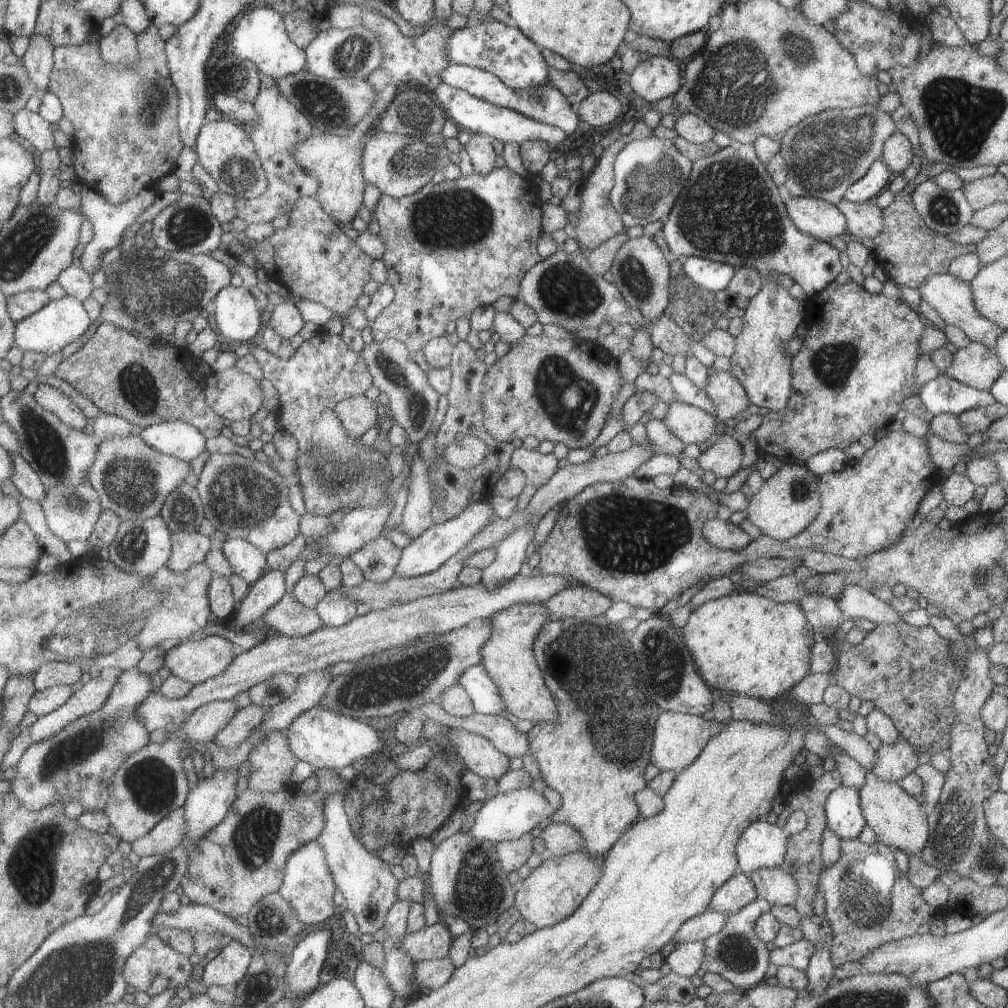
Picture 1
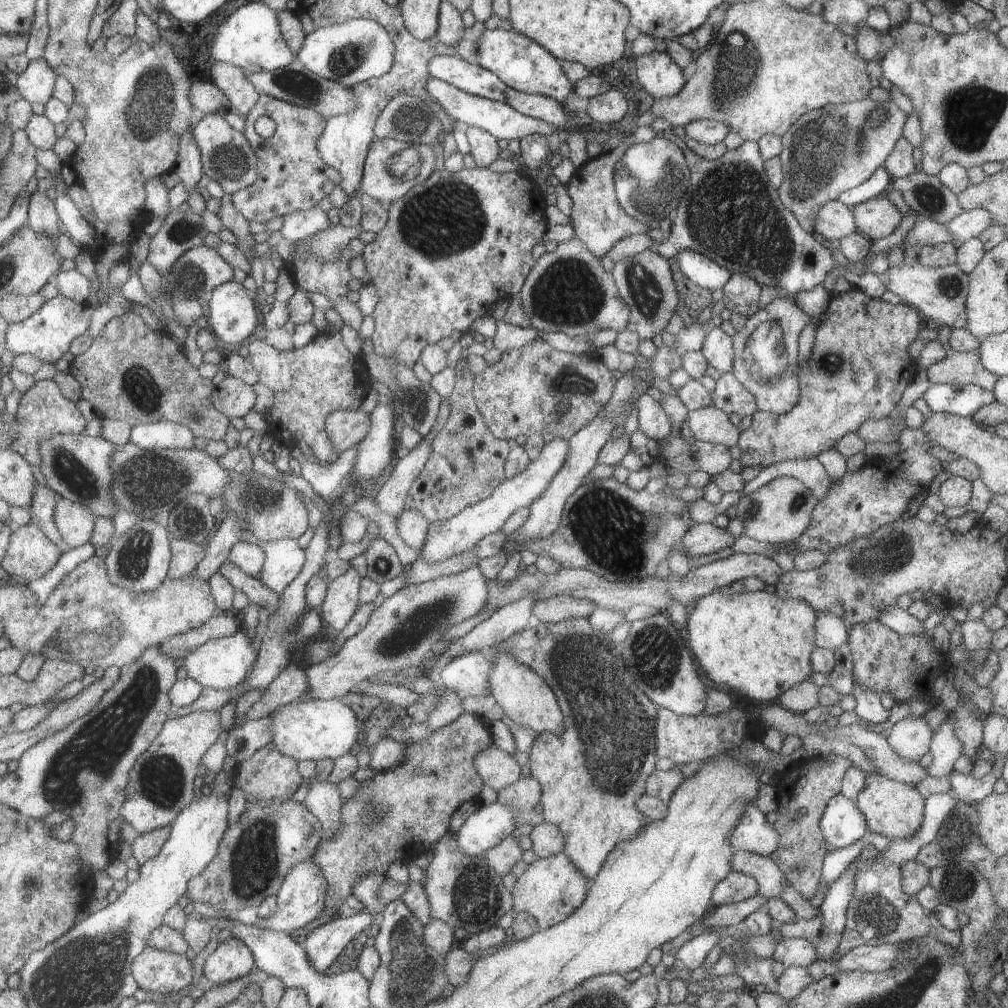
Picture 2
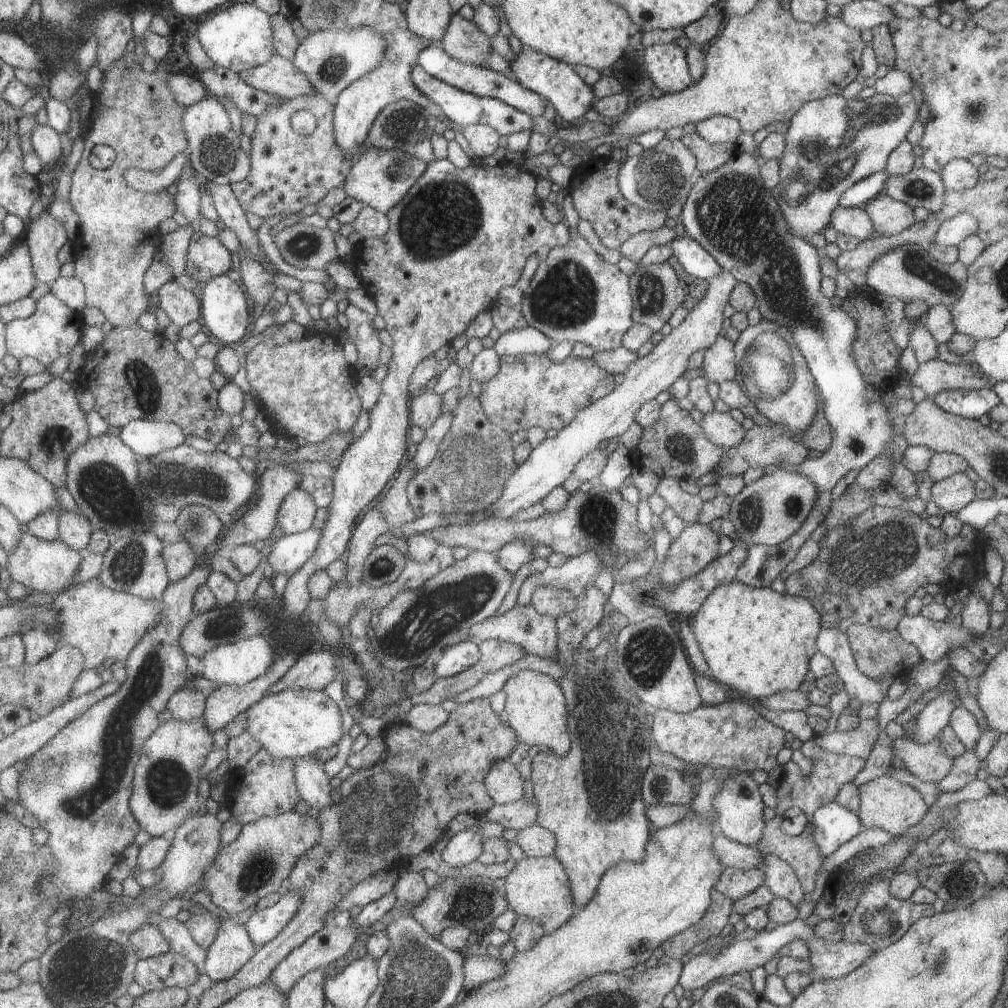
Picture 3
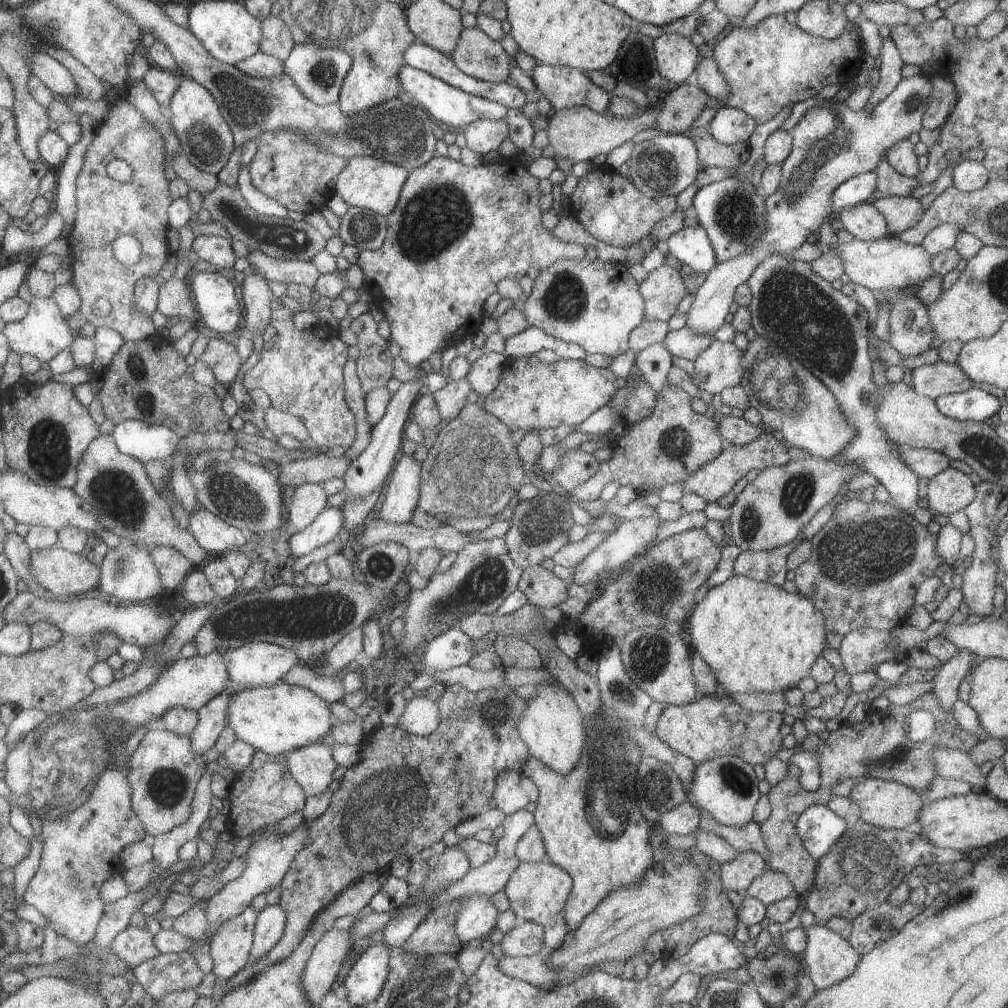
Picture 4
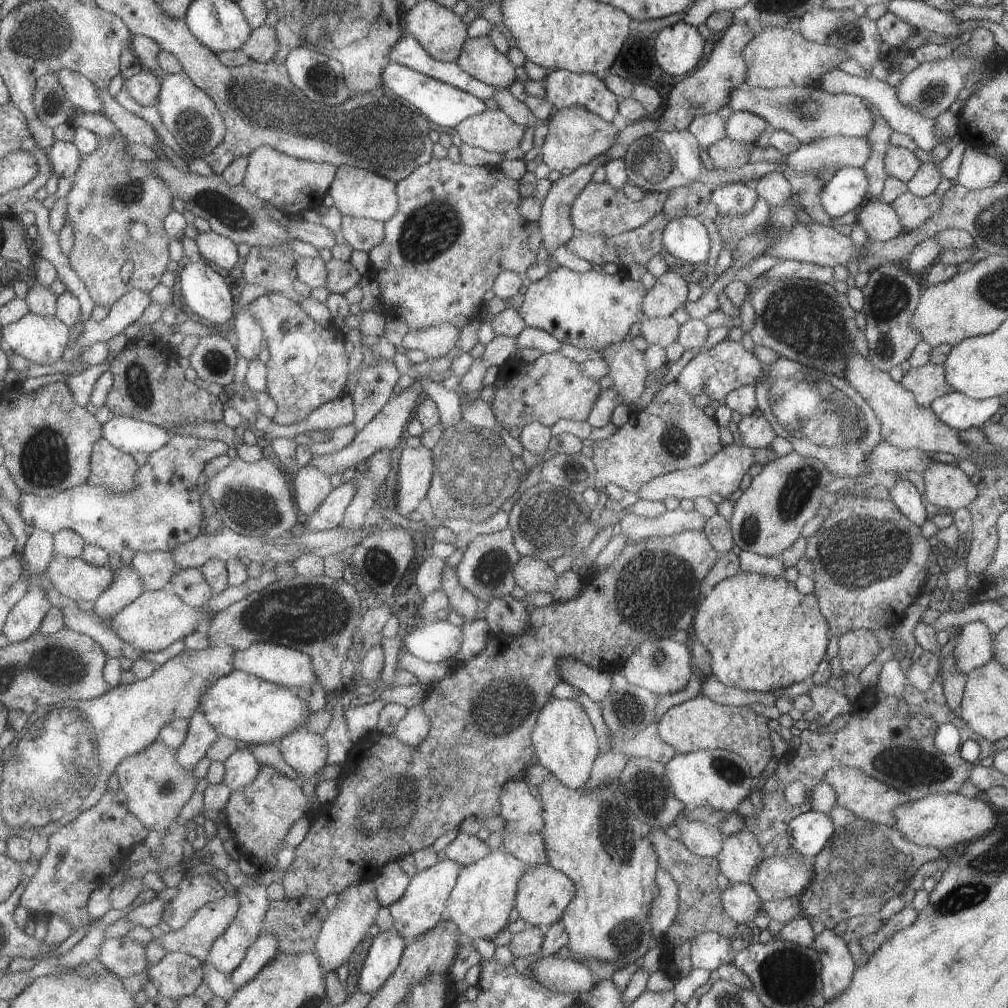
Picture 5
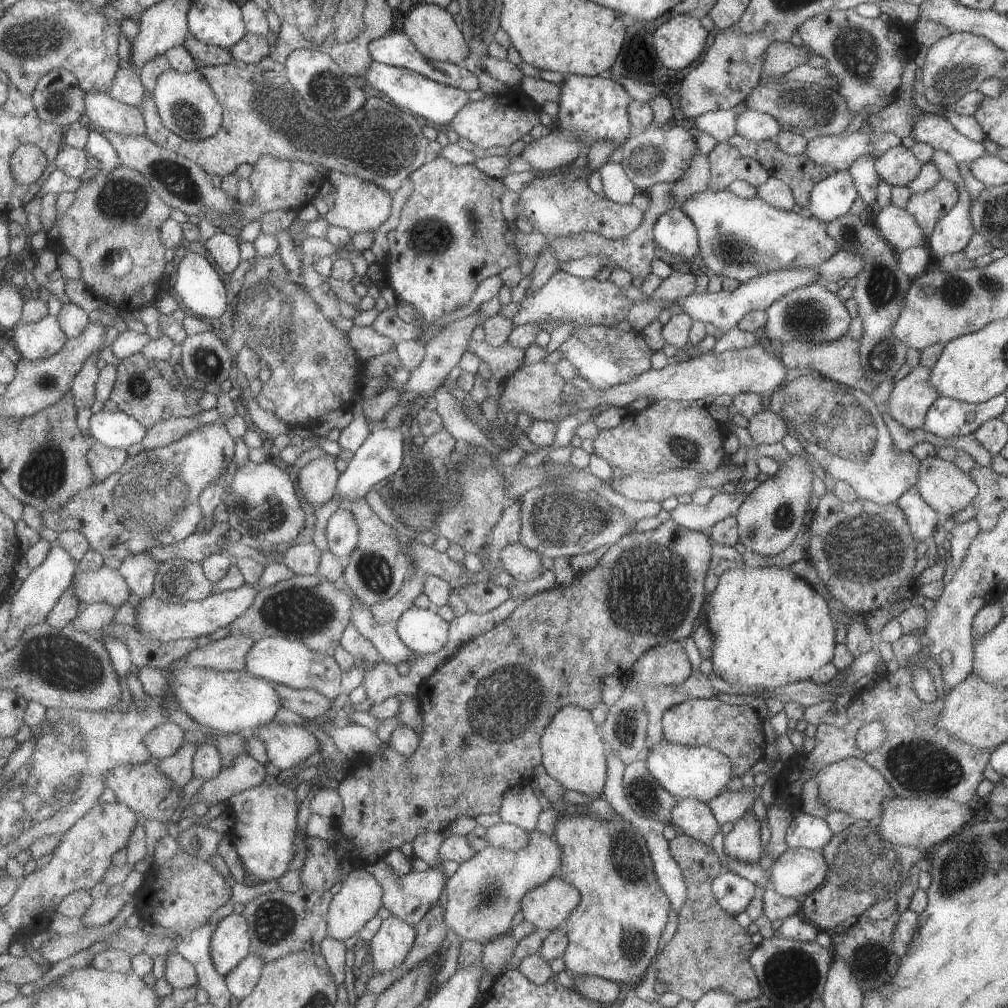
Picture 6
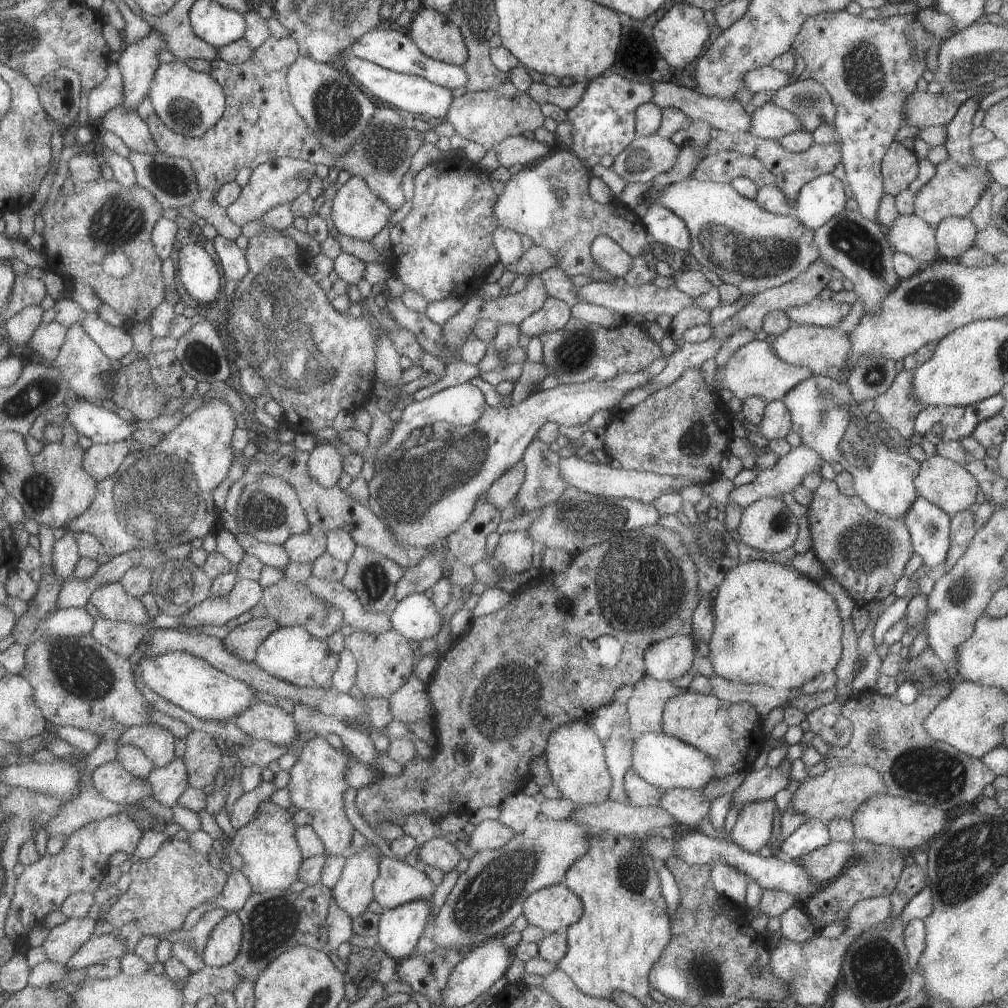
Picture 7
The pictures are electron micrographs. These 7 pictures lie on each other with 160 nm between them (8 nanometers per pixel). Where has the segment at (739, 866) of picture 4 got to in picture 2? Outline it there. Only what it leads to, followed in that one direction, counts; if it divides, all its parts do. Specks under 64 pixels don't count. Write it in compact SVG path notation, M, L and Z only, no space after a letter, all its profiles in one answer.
M731 870L713 887L710 904L712 908L720 907L747 900L757 894L758 886L752 876Z

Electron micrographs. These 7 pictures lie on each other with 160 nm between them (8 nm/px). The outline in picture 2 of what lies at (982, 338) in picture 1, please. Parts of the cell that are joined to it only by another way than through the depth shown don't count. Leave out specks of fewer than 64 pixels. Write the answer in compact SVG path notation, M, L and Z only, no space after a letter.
M915 263L888 268L881 276L886 290L897 294L901 301L918 309L925 323L949 326L951 329L966 328L965 301L968 293L968 276L955 265L926 267Z

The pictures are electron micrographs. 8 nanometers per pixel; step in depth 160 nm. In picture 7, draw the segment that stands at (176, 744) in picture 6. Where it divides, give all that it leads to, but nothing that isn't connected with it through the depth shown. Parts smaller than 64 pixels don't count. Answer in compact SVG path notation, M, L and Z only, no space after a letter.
M151 723L143 726L133 725L123 730L117 744L137 745L152 758L157 767L164 767L176 759L175 742L177 742L177 736L171 730Z

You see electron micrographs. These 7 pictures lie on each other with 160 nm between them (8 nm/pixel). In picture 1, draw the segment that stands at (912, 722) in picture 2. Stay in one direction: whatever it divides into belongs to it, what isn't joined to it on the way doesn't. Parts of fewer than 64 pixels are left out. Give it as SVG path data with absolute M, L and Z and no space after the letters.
M901 736L892 745L881 745L875 754L870 771L885 782L896 782L917 766L918 755Z

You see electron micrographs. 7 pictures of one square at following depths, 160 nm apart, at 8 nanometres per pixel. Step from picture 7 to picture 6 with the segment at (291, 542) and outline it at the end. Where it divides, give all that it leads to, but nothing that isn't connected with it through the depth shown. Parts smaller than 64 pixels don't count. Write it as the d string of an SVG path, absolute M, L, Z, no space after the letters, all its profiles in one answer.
M311 542L293 544L284 554L284 562L295 575L318 575L323 552Z

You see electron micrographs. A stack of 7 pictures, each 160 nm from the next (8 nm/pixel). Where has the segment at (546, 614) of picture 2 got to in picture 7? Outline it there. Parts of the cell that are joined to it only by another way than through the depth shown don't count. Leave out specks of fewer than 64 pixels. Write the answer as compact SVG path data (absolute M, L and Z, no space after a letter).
M510 531L498 535L494 558L505 567L507 574L522 573L531 568L531 554L535 549L527 531Z

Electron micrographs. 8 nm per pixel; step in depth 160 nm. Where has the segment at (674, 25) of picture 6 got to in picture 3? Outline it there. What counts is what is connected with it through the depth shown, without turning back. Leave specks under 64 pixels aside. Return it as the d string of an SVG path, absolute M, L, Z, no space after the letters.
M675 43L645 47L642 65L649 80L665 94L682 91L692 83L684 50Z

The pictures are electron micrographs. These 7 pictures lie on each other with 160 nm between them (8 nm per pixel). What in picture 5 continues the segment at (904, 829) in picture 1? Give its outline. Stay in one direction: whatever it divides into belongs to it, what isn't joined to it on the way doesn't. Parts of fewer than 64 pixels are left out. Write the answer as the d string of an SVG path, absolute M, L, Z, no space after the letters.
M835 767L826 770L823 782L829 784L836 794L836 803L850 810L857 819L865 819L874 823L881 823L894 827L896 823L893 809L910 801L910 796L906 792L901 792L896 788L887 786L877 779L868 777L863 772L853 767Z

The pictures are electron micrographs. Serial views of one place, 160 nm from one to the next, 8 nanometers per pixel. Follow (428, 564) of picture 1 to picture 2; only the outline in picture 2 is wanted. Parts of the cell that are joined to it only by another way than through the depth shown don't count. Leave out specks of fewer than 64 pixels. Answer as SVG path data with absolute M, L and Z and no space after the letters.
M553 438L548 444L541 447L539 458L536 461L530 462L525 470L498 484L488 497L466 506L461 512L444 521L430 522L424 545L421 546L417 558L421 557L428 563L443 561L463 551L471 550L483 536L500 530L505 520L515 509L523 506L527 507L533 499L540 496L547 483L564 463L567 449L566 440Z

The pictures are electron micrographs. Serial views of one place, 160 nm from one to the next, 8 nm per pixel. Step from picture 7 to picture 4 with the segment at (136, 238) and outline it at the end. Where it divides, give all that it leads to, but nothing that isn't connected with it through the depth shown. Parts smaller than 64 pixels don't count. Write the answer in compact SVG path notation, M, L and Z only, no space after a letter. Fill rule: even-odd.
M127 95L124 96L120 103L109 103L111 106L109 110L108 117L99 124L98 131L93 141L93 144L89 147L87 151L87 156L85 157L84 167L81 170L79 178L77 179L77 200L78 200L78 213L76 214L76 219L74 222L74 231L71 234L70 240L72 243L72 254L73 254L73 262L72 262L72 272L74 276L74 285L79 289L81 298L82 298L82 307L80 308L83 316L86 318L88 322L91 322L96 328L98 327L111 327L112 329L117 330L121 336L126 341L142 341L148 338L151 338L153 335L158 333L158 330L153 326L153 320L151 320L151 316L138 311L138 304L136 303L136 284L137 281L140 281L143 277L157 277L161 270L164 269L165 264L169 260L169 257L172 254L172 250L169 246L169 228L170 228L170 214L169 209L173 204L174 199L171 198L171 182L167 180L167 174L165 174L165 162L168 160L168 149L167 149L167 140L165 136L163 136L162 132L159 132L159 129L143 116L143 113L140 110L135 108L134 104L128 101ZM115 159L123 159L126 160L133 168L134 168L134 179L130 183L122 183L114 178L111 178L111 175L108 171L109 163ZM121 235L131 235L137 238L139 242L142 244L143 256L141 260L134 264L133 266L127 266L122 262L117 260L115 256L113 243L121 236Z

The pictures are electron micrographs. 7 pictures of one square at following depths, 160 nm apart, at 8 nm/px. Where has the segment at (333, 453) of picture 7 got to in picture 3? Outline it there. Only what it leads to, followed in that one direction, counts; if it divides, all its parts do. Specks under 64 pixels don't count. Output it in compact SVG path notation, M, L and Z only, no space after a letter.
M295 489L290 492L278 510L276 526L285 535L302 533L312 528L317 514L317 504L309 492Z

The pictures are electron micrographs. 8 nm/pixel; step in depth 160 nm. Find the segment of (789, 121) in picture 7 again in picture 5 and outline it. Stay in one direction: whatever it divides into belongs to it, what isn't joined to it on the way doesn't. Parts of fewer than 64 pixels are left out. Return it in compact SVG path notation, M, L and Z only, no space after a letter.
M747 111L732 112L724 120L724 131L729 140L753 145L756 136L769 125L760 116Z

